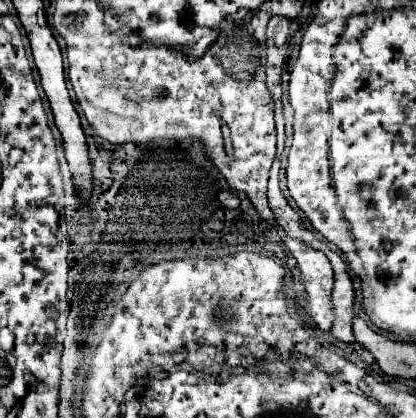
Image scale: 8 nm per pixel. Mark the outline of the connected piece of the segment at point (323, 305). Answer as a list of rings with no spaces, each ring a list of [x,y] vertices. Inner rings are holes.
[[[281,232],[281,240],[287,244],[301,270],[301,284],[307,294],[305,312],[323,330],[329,332],[333,324],[331,314],[331,290],[333,290],[333,270],[323,252],[309,248],[299,240],[291,240]]]

